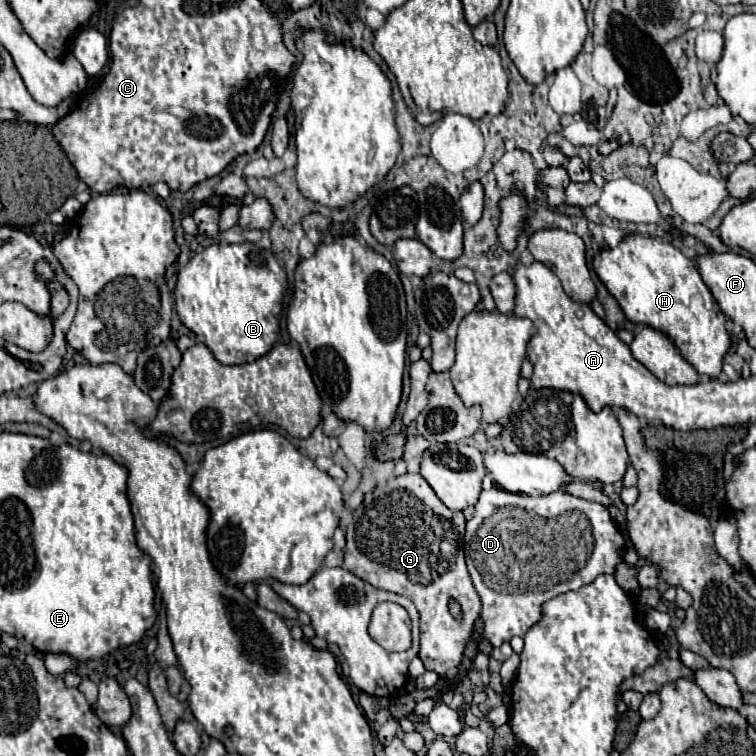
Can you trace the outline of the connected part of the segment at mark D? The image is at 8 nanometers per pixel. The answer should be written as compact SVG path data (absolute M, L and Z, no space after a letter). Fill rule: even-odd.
M504 488L482 490L476 504L474 518L466 524L464 552L468 572L472 576L474 588L482 600L482 620L484 620L484 638L498 648L502 642L508 642L512 636L524 636L542 616L540 606L568 590L576 590L584 584L590 584L600 574L614 574L614 566L622 560L624 538L612 522L608 510L602 504L576 498L568 492L558 492L556 496L532 498L526 494L506 492ZM532 508L566 508L556 518L542 518Z

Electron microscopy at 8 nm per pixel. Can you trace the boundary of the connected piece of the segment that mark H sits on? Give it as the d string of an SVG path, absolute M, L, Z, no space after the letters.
M640 234L626 236L618 248L606 248L594 258L594 270L608 292L620 302L628 320L668 334L682 356L700 374L710 378L722 374L724 354L732 346L726 330L726 316L720 312L718 302L700 278L696 264L678 248L658 238Z

